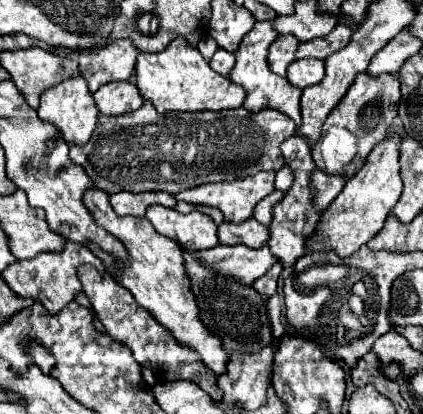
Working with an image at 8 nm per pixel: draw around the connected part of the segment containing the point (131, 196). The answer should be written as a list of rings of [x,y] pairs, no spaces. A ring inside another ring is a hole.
[[[114,193],[110,195],[110,205],[118,215],[144,217],[150,205],[174,207],[176,199],[168,193]]]

